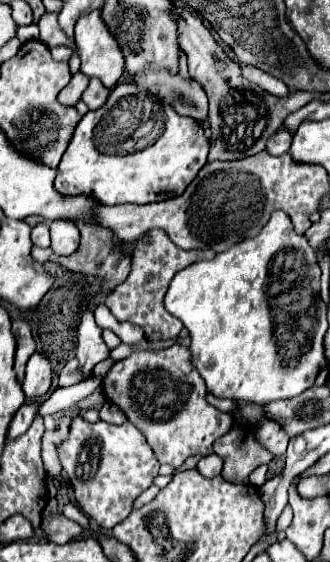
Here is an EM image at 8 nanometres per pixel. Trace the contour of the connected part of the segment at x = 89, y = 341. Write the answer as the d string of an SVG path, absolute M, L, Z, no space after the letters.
M88 310L82 316L82 322L78 326L78 346L76 346L76 358L80 362L78 370L82 374L82 380L92 378L94 366L108 358L108 346L102 342L102 330L94 322L94 314Z

